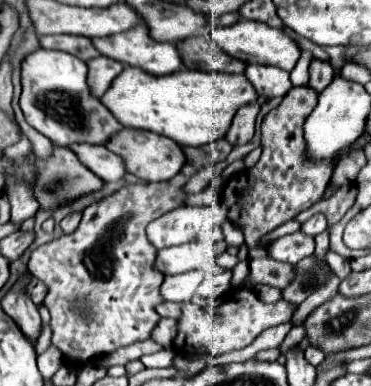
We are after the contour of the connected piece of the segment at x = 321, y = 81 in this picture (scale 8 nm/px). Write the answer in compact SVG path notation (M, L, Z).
M312 60L309 66L309 87L320 93L330 82L333 80L334 70L328 62L322 62L322 60Z

